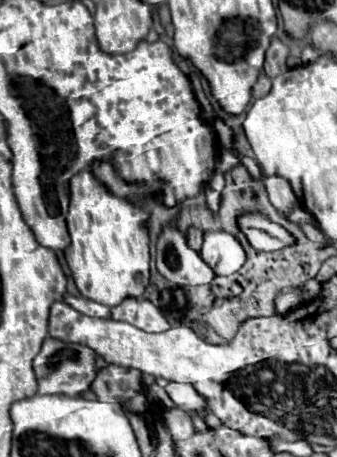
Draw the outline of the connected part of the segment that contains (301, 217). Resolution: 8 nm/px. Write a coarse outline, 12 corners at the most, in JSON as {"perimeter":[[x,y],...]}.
{"perimeter":[[301,204],[296,205],[288,220],[297,225],[310,223],[314,217]]}

